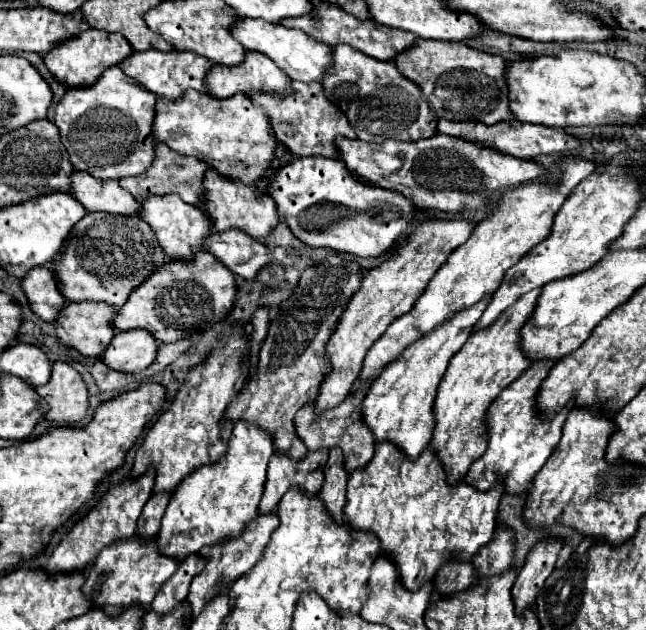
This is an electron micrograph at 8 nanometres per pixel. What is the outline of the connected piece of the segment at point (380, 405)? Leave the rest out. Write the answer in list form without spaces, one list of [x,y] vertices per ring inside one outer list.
[[[492,293],[484,295],[476,305],[456,313],[452,319],[444,321],[434,331],[416,339],[414,345],[410,345],[406,353],[398,357],[398,361],[392,361],[378,375],[362,405],[364,423],[374,431],[376,441],[390,441],[398,445],[408,457],[418,457],[418,453],[422,453],[422,449],[432,439],[432,431],[436,425],[434,399],[438,383],[442,381],[454,353],[458,353],[458,349],[468,341],[476,321],[482,317],[490,299]]]

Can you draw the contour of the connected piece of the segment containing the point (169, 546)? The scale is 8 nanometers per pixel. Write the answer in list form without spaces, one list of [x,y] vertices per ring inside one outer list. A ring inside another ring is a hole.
[[[236,421],[224,457],[194,469],[194,473],[184,477],[182,485],[172,493],[158,533],[160,553],[182,561],[188,555],[198,553],[204,545],[214,545],[226,537],[240,535],[246,523],[258,515],[258,503],[266,483],[266,467],[272,453],[274,441],[270,433],[248,421]]]

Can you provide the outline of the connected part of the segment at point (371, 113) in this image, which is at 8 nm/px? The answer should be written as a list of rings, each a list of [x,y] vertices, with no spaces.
[[[350,45],[334,47],[334,63],[326,71],[322,87],[330,103],[348,117],[358,139],[382,143],[386,139],[418,141],[436,135],[436,115],[422,91],[400,75],[392,61],[378,61],[350,49]]]

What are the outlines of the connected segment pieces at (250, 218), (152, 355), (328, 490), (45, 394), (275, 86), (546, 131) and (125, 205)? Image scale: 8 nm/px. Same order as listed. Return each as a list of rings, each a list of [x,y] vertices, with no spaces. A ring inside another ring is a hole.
[[[208,169],[202,179],[204,187],[204,211],[210,217],[210,223],[216,231],[226,231],[226,229],[242,229],[250,237],[264,241],[266,235],[278,225],[278,213],[274,207],[274,201],[262,191],[258,191],[254,185],[244,185],[240,181],[234,181],[230,177],[220,175],[216,169]]]
[[[132,329],[114,333],[112,341],[104,349],[102,357],[106,367],[124,373],[136,373],[146,369],[156,359],[156,343],[144,329]]]
[[[338,447],[330,449],[330,459],[326,463],[324,475],[326,479],[320,489],[320,497],[326,503],[332,517],[336,517],[336,521],[342,523],[344,505],[346,505],[346,481],[348,481],[348,471],[344,469],[344,461],[342,461],[342,449]]]
[[[56,361],[52,377],[46,385],[36,387],[36,393],[48,403],[44,419],[58,423],[78,423],[88,411],[88,389],[82,375],[68,363]]]
[[[246,51],[244,61],[238,65],[214,65],[206,75],[206,89],[218,99],[248,91],[284,93],[288,87],[290,79],[286,73],[282,73],[274,61],[254,51]]]
[[[440,119],[438,121],[438,133],[450,135],[450,137],[462,137],[466,141],[484,145],[488,149],[518,157],[518,159],[534,159],[540,153],[566,153],[576,149],[580,143],[578,139],[570,137],[568,133],[564,133],[564,129],[554,129],[554,127],[546,127],[546,125],[536,125],[536,123],[520,123],[516,119],[508,119],[508,121],[500,121],[496,125],[486,125],[482,121],[448,121],[448,119]]]
[[[72,171],[72,195],[88,211],[104,211],[112,215],[132,215],[138,201],[118,185],[118,181],[98,181],[90,173]]]

